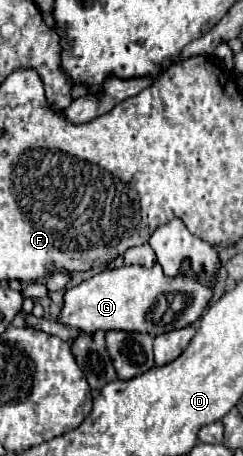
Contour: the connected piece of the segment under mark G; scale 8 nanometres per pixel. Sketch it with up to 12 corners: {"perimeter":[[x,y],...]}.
{"perimeter":[[185,262],[105,270],[63,296],[59,322],[151,336],[211,300]]}

